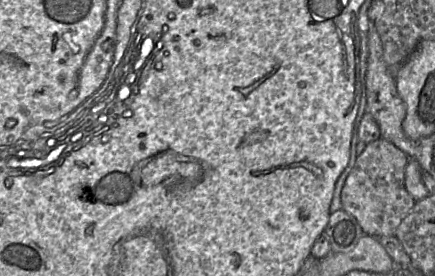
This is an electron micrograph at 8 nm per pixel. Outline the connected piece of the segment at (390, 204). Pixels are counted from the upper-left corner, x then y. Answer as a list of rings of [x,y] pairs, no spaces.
[[[379,138],[367,144],[341,190],[342,209],[352,215],[364,234],[382,237],[394,236],[415,200],[405,188],[404,176],[409,157],[391,142]]]

